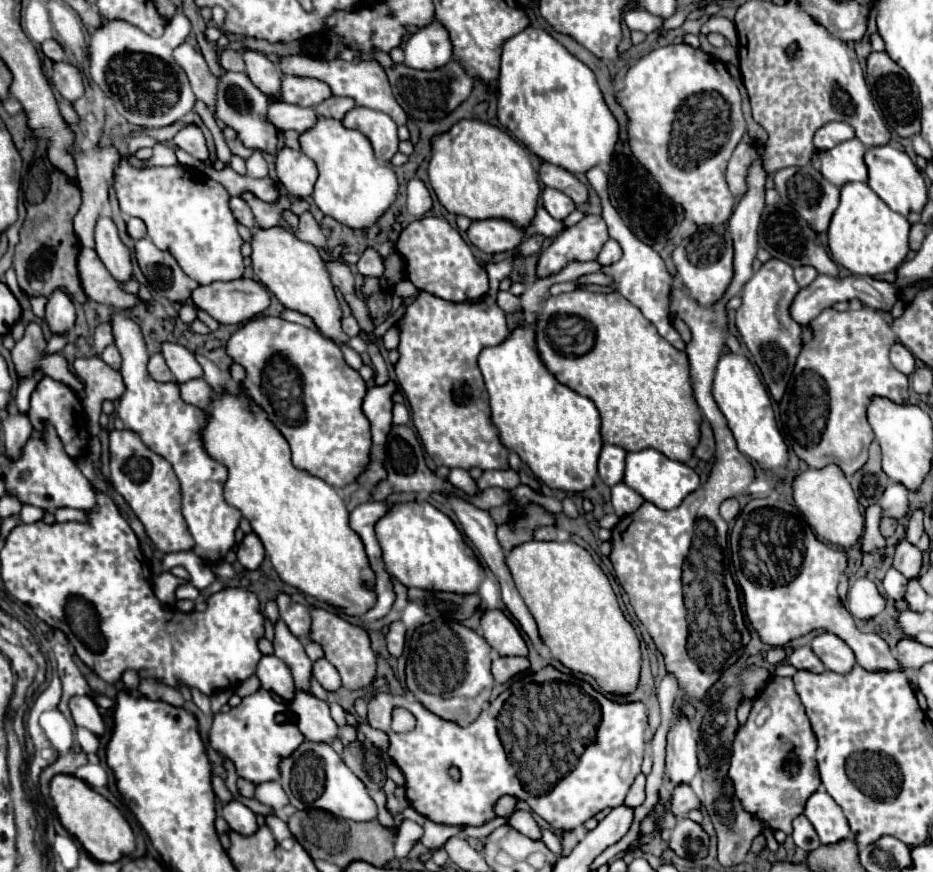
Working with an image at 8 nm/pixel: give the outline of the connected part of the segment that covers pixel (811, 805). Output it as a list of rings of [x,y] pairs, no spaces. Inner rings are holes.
[[[823,787],[817,789],[807,799],[803,815],[811,821],[811,825],[815,827],[823,845],[837,843],[837,841],[847,839],[851,835],[841,807],[833,801],[831,795],[827,795],[827,791]]]

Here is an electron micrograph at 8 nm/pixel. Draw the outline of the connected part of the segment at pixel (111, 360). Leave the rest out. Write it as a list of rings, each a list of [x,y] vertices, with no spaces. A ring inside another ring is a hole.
[[[109,345],[109,347],[105,347],[105,351],[103,351],[103,361],[109,365],[109,367],[113,367],[115,371],[119,371],[121,369],[121,355],[119,355],[119,351],[117,351],[117,347],[115,345]]]

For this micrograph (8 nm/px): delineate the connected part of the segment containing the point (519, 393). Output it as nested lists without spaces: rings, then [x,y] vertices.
[[[533,325],[519,327],[501,345],[483,349],[479,369],[489,393],[491,421],[499,429],[501,443],[509,451],[515,451],[529,471],[547,487],[567,493],[591,489],[603,447],[599,411],[591,399],[561,385],[543,367],[535,351]]]

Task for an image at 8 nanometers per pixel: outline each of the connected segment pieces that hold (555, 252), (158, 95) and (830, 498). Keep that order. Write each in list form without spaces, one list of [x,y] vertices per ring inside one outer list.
[[[585,215],[575,227],[563,229],[559,237],[541,251],[537,273],[547,277],[563,269],[569,261],[595,261],[603,243],[609,239],[607,225],[597,215]]]
[[[177,13],[167,21],[161,37],[149,37],[123,19],[103,19],[103,25],[91,33],[87,47],[89,75],[129,123],[137,127],[163,127],[193,111],[195,95],[187,83],[187,75],[183,75],[183,69],[171,57],[171,51],[185,41],[189,31],[189,19]]]
[[[827,465],[823,469],[807,469],[805,473],[799,473],[793,481],[793,499],[819,539],[835,547],[849,549],[863,537],[865,517],[861,515],[857,497],[839,467]]]

